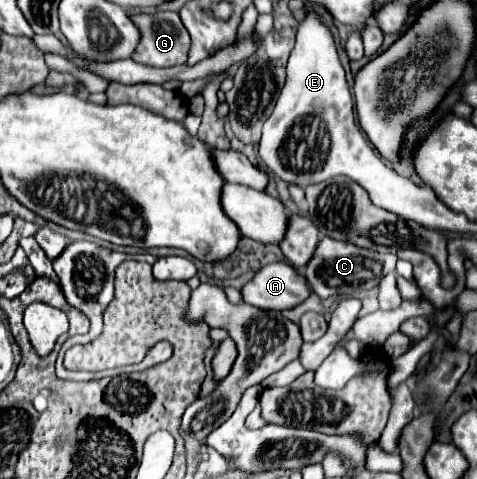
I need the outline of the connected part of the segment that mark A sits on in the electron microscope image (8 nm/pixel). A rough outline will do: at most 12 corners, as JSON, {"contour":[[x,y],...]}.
{"contour":[[269,263],[241,287],[245,303],[283,311],[309,295],[289,263]]}

